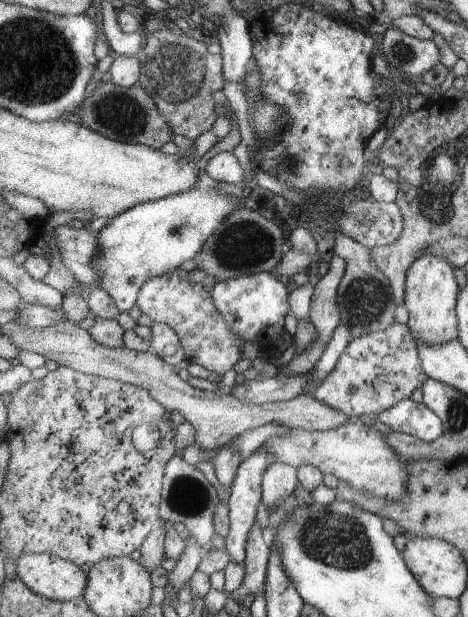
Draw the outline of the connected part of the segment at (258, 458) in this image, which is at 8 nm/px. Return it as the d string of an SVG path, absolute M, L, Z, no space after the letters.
M260 445L252 454L240 461L238 477L236 477L231 491L228 492L227 504L230 510L230 533L224 540L228 551L230 551L231 561L236 561L240 565L246 561L248 539L250 539L250 534L256 523L258 503L263 498L264 471L268 471L268 467L272 467L275 457L276 455L272 455L272 451L266 451Z

